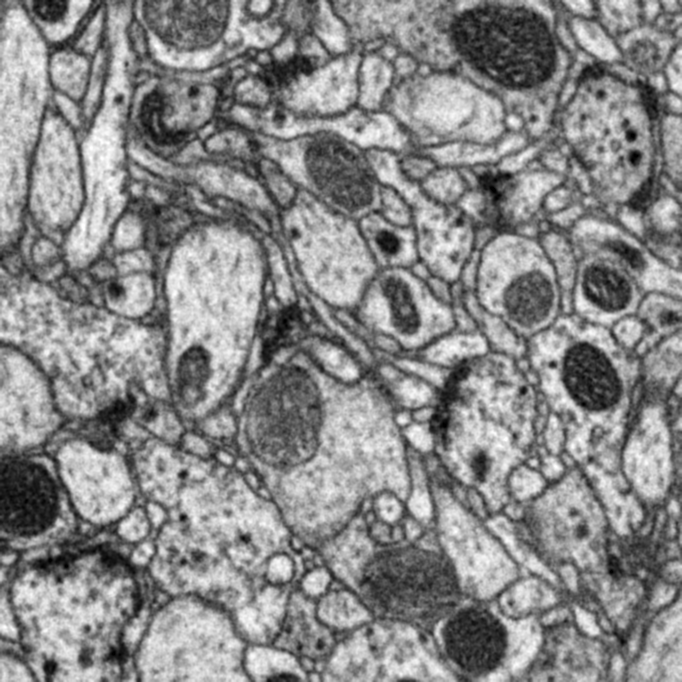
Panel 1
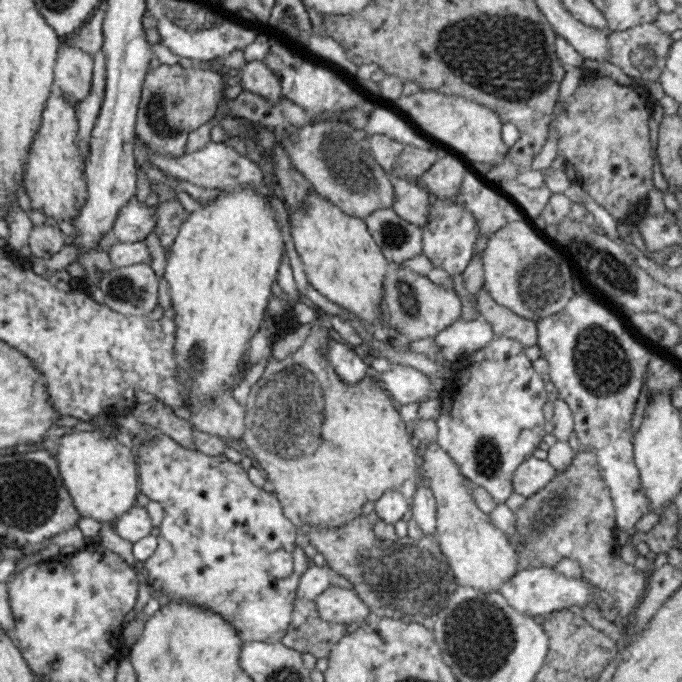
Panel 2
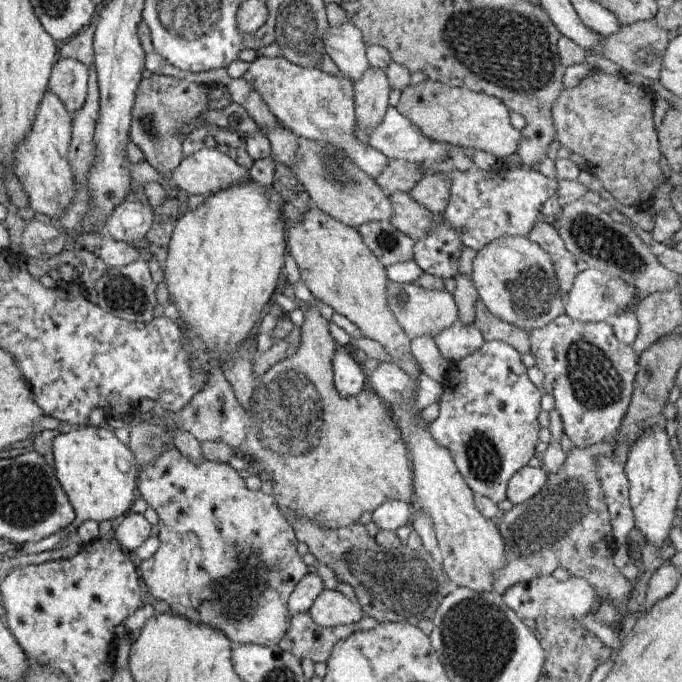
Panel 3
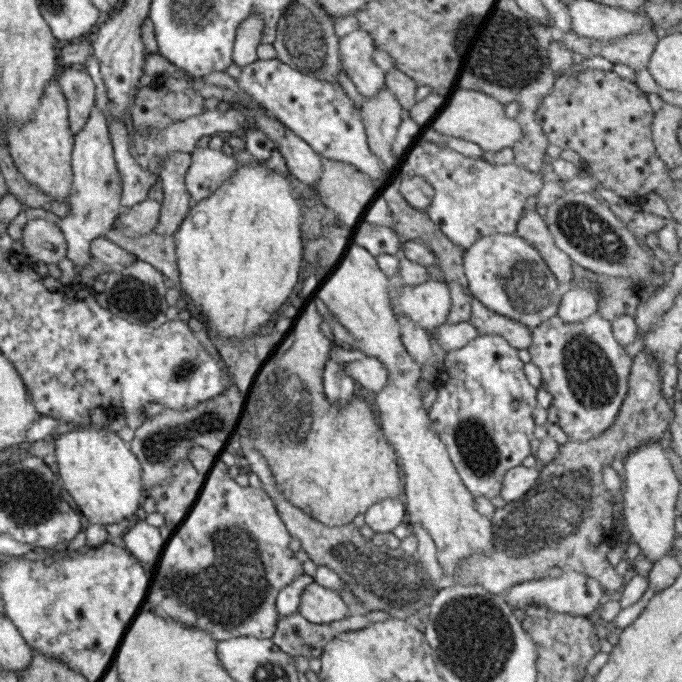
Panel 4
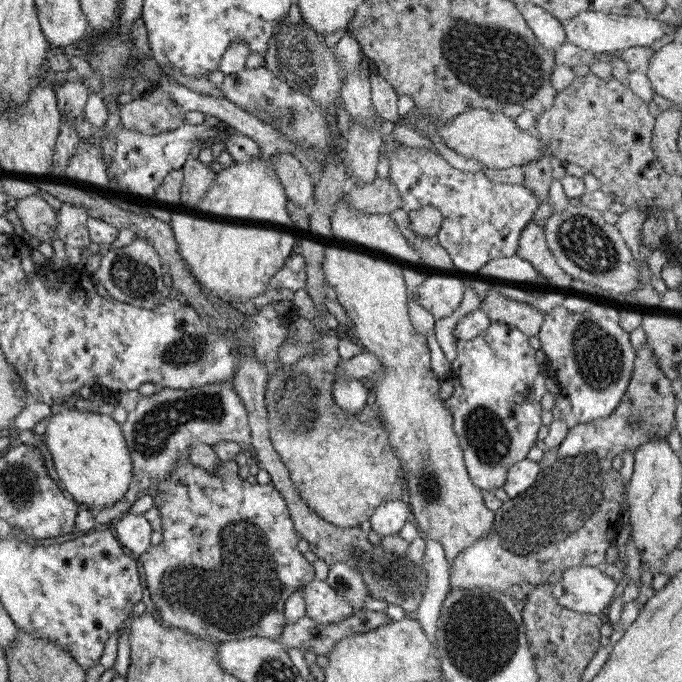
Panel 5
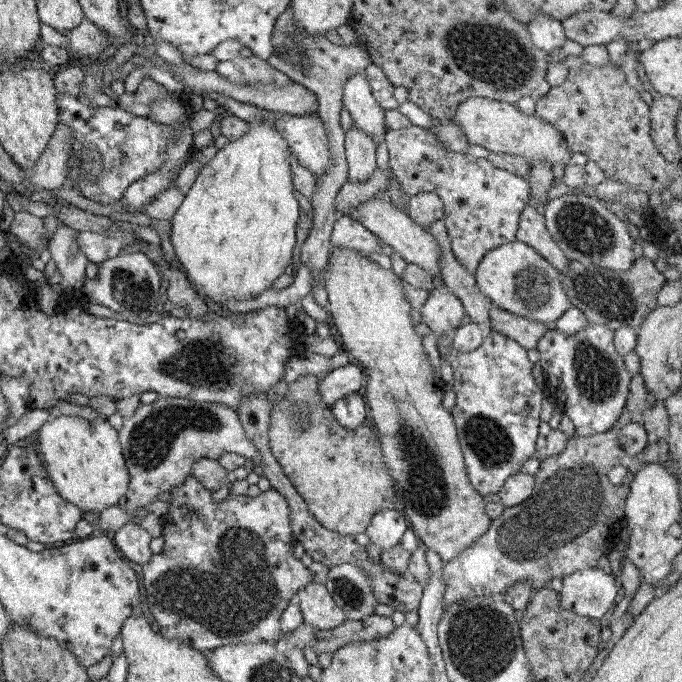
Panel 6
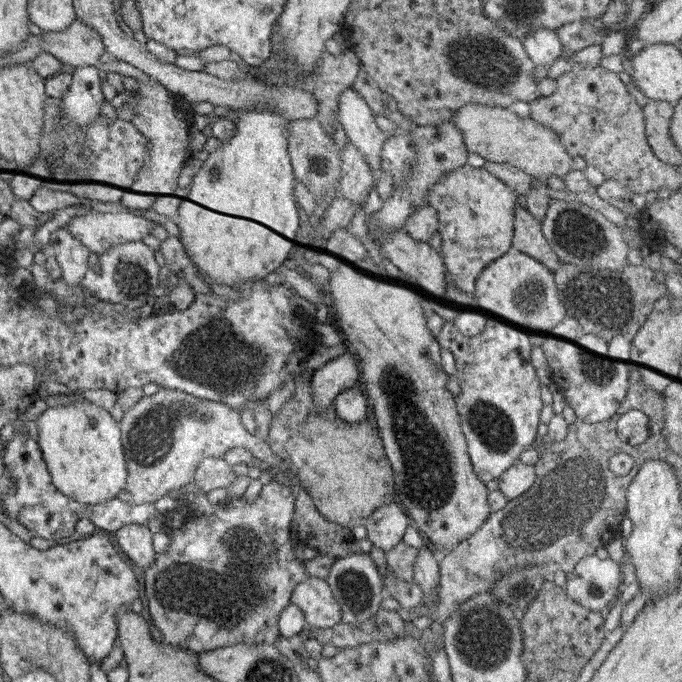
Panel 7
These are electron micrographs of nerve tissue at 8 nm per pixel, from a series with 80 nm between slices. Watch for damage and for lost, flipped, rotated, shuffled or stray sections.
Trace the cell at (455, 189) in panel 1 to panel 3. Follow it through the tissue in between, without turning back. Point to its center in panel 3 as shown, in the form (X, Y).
(433, 192)

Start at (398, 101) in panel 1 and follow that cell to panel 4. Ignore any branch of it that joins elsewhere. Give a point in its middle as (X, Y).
(462, 114)

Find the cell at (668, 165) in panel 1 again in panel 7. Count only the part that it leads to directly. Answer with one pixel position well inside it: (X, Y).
(658, 116)

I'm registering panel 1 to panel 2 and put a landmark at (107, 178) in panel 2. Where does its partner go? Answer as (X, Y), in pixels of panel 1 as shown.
(103, 183)

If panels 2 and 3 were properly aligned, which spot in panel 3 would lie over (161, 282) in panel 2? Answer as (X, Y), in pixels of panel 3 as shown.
(158, 286)

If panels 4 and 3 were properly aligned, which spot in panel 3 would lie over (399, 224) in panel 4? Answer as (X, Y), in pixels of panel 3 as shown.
(411, 231)

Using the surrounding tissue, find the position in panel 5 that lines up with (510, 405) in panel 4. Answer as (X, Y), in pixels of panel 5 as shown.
(517, 395)

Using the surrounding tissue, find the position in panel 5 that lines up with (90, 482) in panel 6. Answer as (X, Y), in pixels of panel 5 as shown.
(91, 474)

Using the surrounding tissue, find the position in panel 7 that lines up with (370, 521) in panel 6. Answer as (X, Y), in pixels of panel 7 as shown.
(372, 514)

